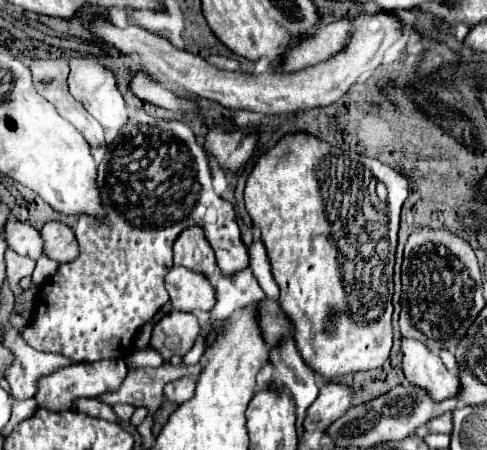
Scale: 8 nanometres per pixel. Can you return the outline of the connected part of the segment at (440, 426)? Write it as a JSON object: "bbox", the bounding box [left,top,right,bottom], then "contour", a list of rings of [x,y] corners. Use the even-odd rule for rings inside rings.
{"bbox":[424,413,452,433],"contour":[[[444,413],[444,415],[428,421],[424,427],[428,429],[428,433],[450,433],[452,431],[452,417],[450,417],[450,413]]]}

